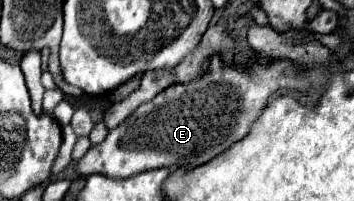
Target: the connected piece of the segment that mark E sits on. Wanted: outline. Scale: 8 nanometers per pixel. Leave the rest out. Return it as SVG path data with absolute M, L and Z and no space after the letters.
M213 59L205 77L187 85L173 85L161 91L155 99L137 107L121 125L111 129L101 145L95 145L77 161L75 171L81 175L101 173L115 179L125 179L135 173L159 167L195 167L205 161L181 161L195 153L207 159L229 149L231 143L247 135L249 125L261 113L261 107L269 101L271 93L279 89L307 89L307 81L297 79L297 71L289 61L273 61L269 65L257 65L249 71L225 67L219 59Z

